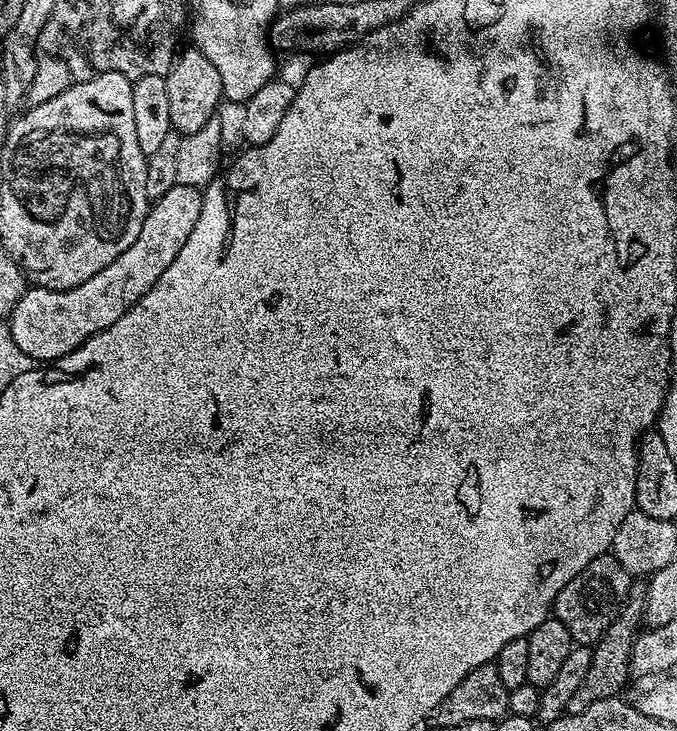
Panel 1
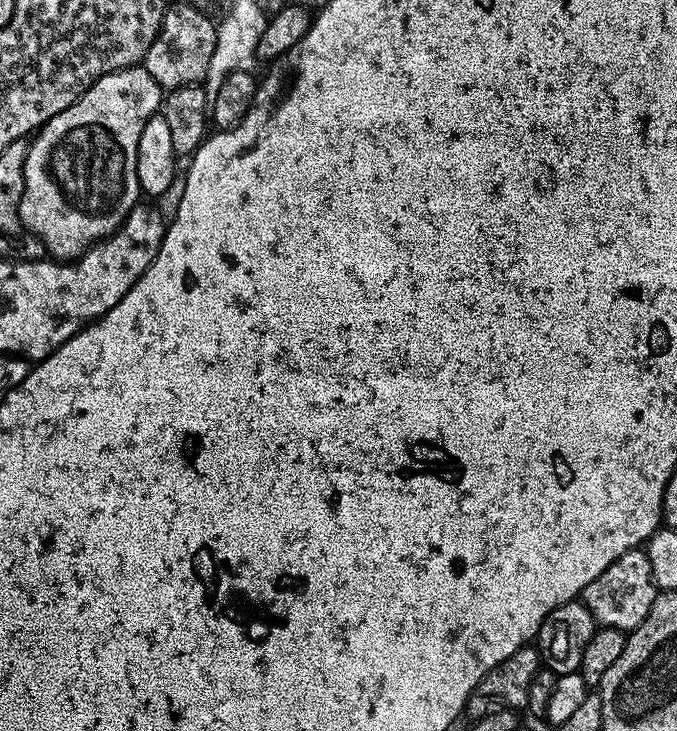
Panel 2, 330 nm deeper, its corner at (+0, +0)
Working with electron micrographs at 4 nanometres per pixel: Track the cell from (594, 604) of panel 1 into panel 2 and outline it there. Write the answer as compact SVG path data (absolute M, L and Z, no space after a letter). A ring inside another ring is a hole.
M635 548L622 554L622 558L610 562L610 566L606 566L606 570L602 570L602 574L598 574L598 578L594 578L594 582L584 588L582 603L588 607L597 625L631 630L639 626L646 614L650 614L650 606L654 606L657 595L648 553Z

